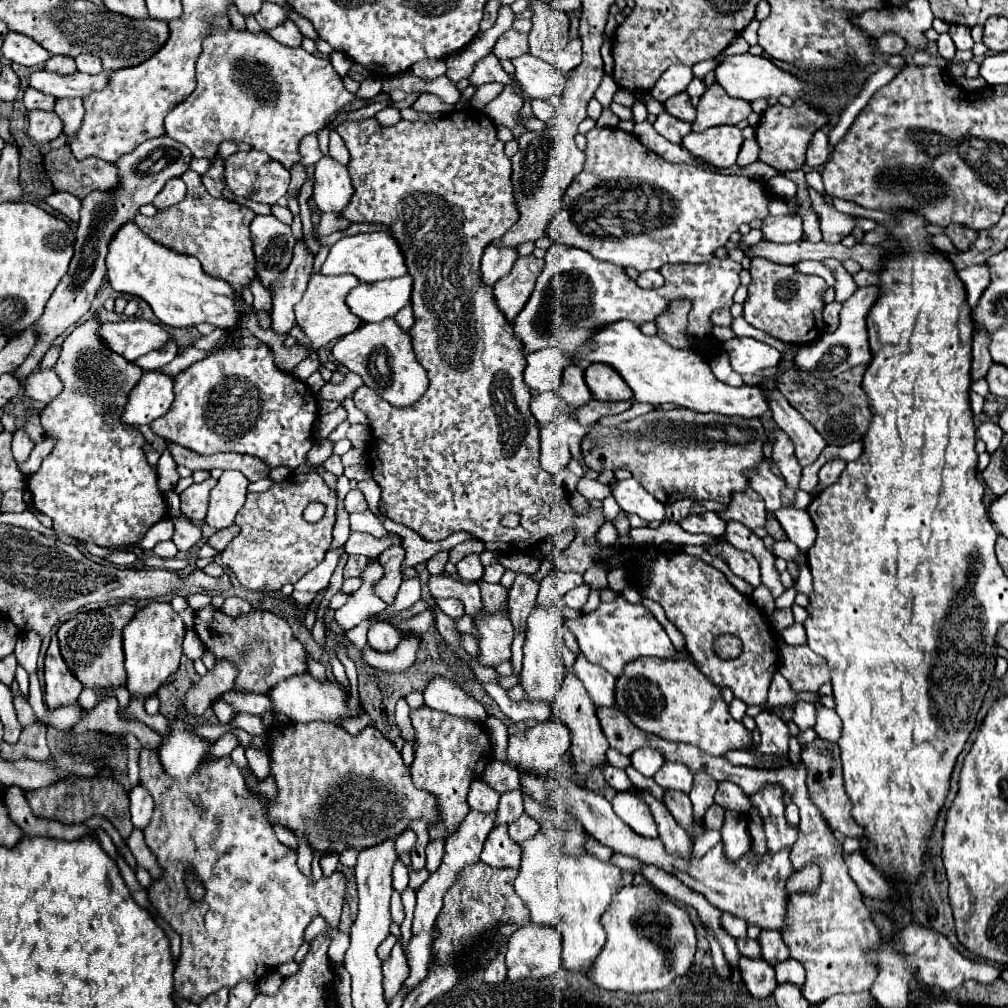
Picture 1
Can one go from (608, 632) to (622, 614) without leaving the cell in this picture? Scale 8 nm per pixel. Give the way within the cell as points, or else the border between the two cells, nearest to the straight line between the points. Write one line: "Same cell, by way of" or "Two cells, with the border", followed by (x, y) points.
Same cell, by way of (618, 620)

